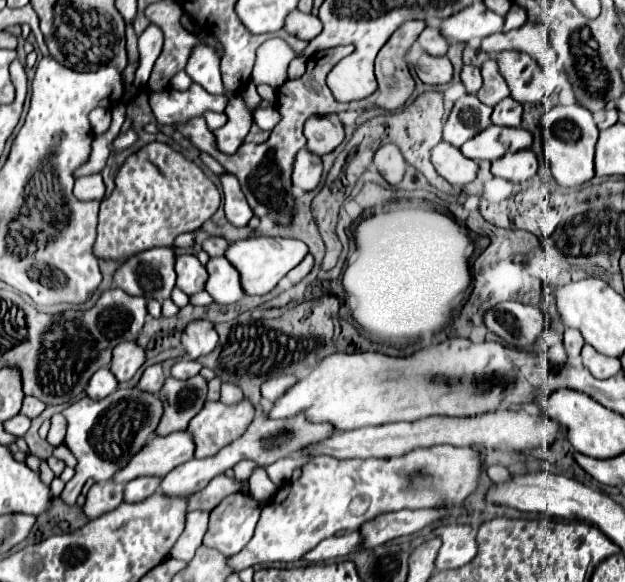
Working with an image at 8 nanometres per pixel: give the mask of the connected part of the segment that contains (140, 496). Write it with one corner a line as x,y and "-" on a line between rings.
156,476
134,478
132,482
126,484
124,502
140,502
140,500
146,500
148,496
152,496
152,494
158,490
160,480
162,480
162,478
156,478

